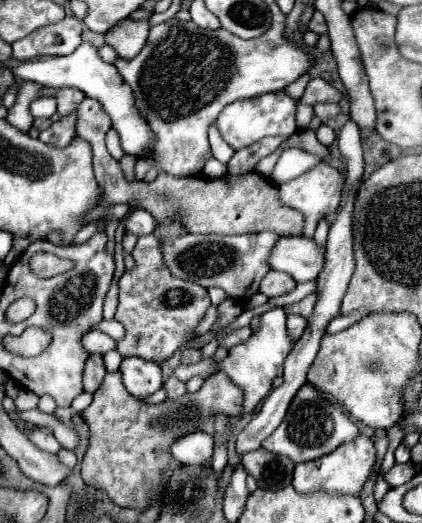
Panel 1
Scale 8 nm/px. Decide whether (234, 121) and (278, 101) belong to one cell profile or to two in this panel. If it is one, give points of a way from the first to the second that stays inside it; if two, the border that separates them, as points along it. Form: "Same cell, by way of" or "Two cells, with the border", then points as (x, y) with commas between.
Same cell, by way of (263, 121)

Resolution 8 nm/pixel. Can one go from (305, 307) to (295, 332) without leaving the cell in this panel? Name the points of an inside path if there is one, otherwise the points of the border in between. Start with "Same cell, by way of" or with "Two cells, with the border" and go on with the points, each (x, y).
Two cells, with the border (287, 316), (290, 316), (290, 314), (299, 314), (299, 316), (304, 316), (305, 318), (307, 318)

